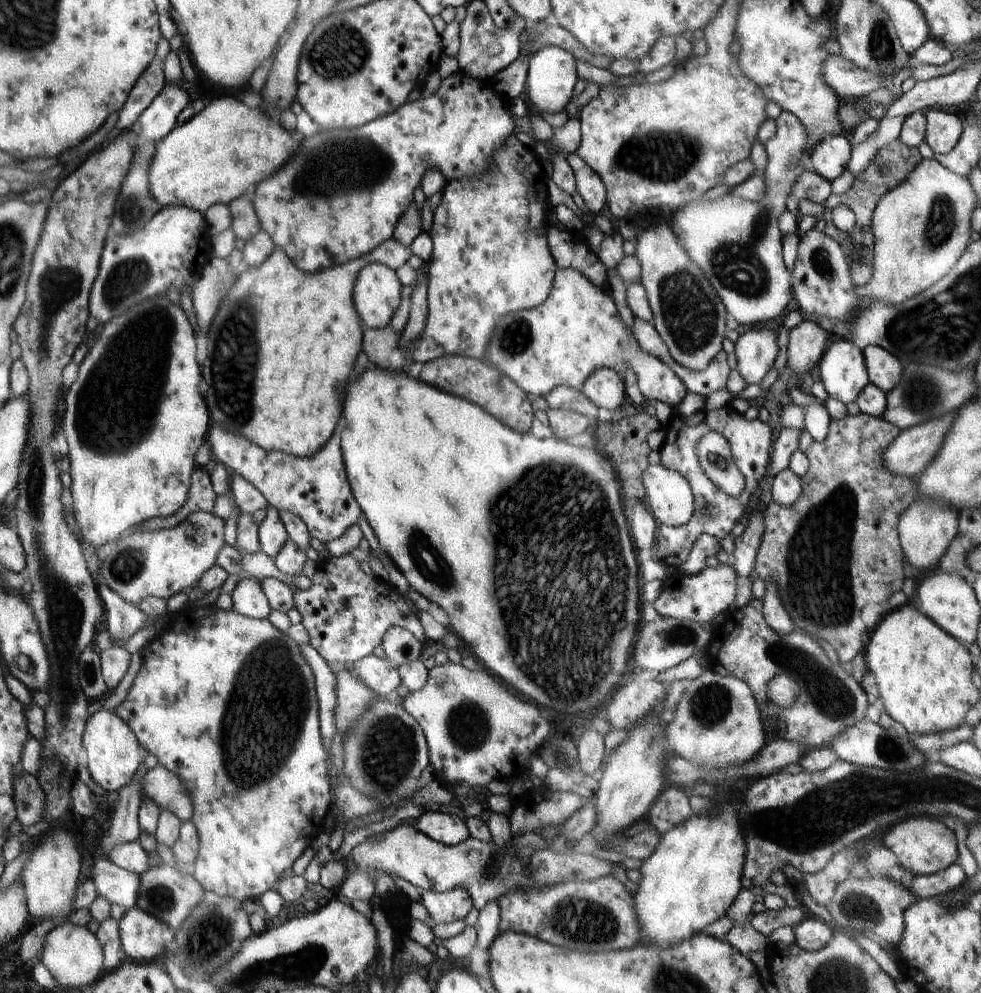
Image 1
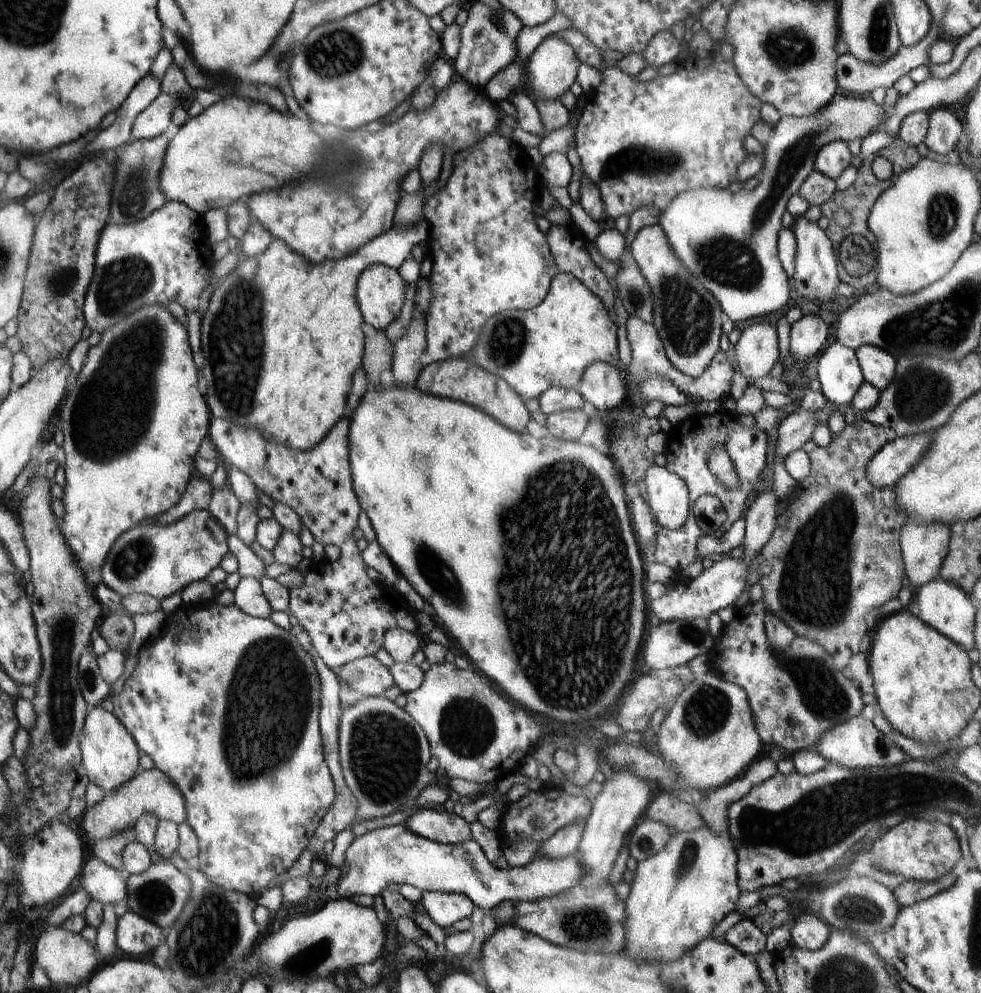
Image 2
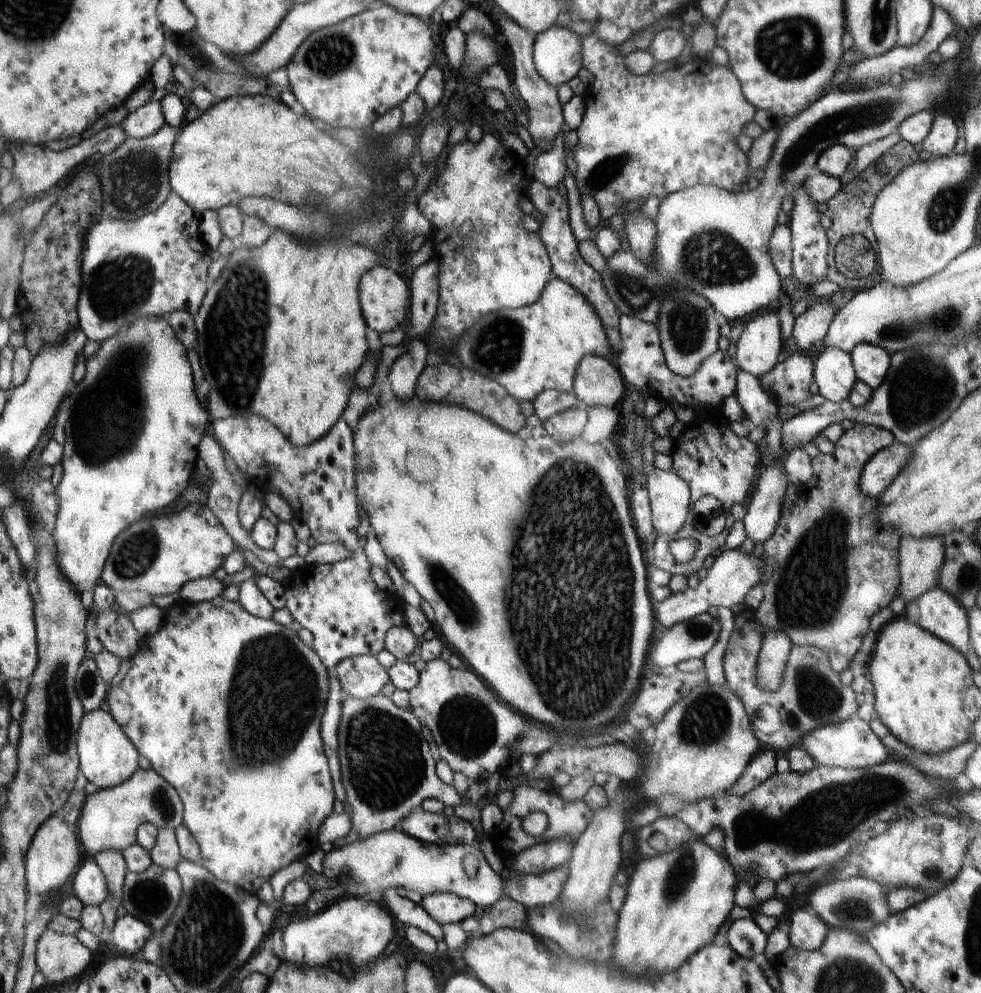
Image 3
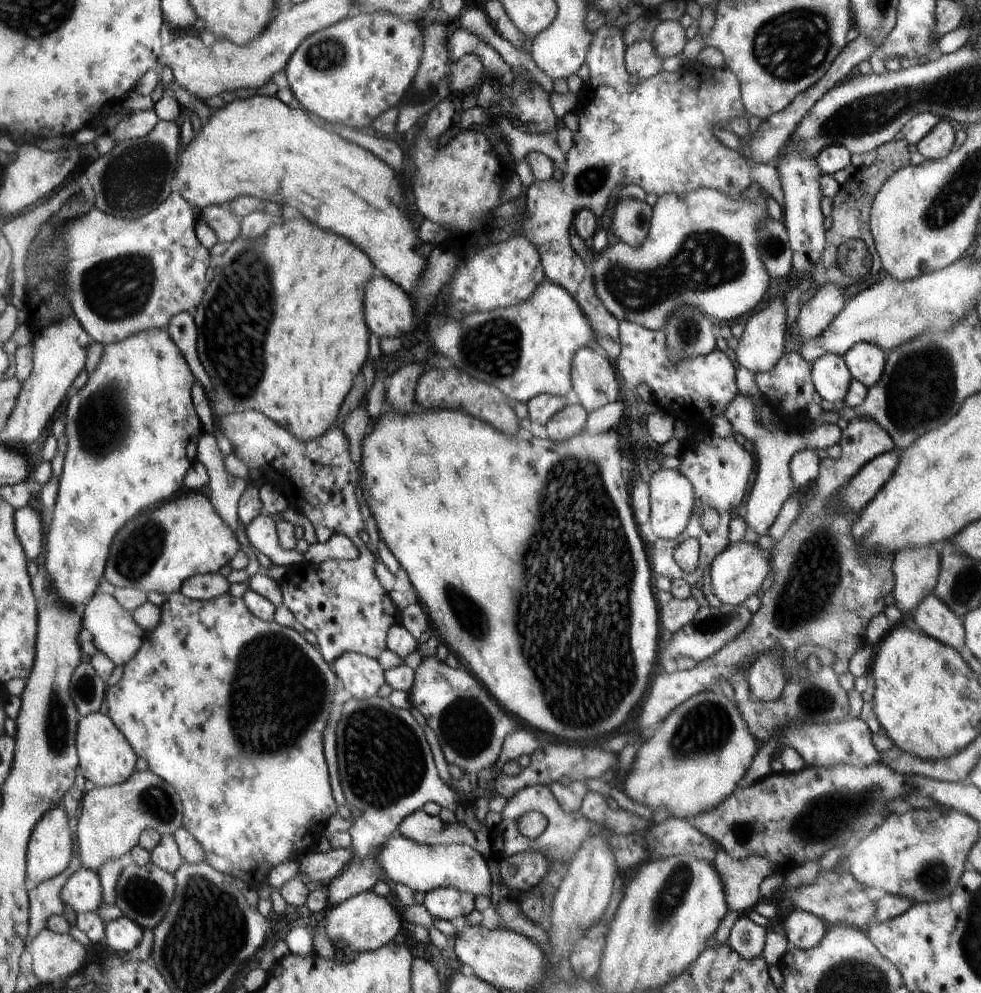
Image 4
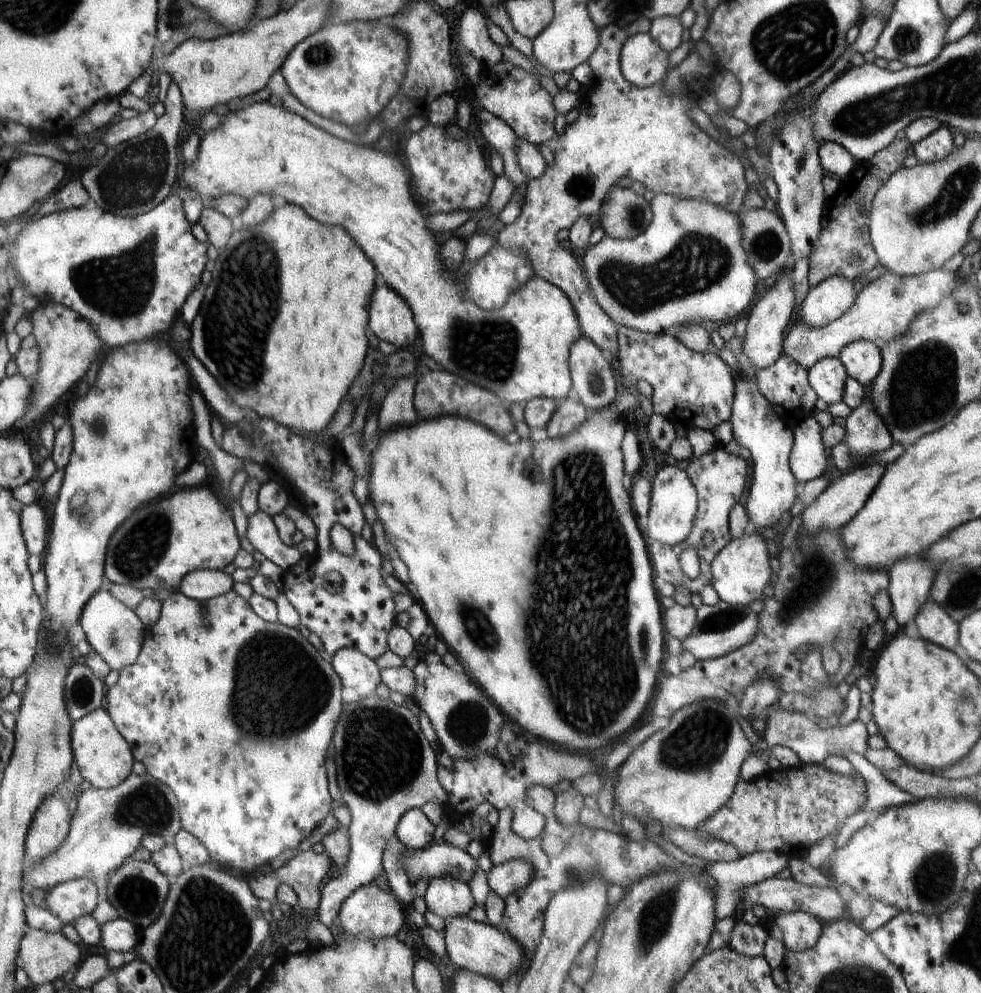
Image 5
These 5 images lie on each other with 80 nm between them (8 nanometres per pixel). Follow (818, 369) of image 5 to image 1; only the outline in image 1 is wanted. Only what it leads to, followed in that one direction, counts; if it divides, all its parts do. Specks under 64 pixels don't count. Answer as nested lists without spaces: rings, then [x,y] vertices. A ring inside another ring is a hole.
[[[840,340],[832,344],[819,364],[820,378],[826,392],[843,404],[856,401],[870,383],[864,354],[852,342]]]

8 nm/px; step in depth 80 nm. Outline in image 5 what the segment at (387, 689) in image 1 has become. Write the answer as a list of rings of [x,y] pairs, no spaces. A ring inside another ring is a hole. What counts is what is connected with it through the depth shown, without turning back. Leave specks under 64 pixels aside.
[[[351,648],[338,649],[332,656],[332,668],[340,677],[343,686],[354,688],[360,698],[375,694],[381,682],[376,661]]]

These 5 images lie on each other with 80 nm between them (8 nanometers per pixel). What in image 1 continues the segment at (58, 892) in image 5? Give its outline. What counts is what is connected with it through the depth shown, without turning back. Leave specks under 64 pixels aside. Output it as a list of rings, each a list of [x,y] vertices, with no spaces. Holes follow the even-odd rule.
[[[96,855],[90,879],[95,885],[97,894],[127,910],[135,907],[139,876],[116,867],[104,856]]]

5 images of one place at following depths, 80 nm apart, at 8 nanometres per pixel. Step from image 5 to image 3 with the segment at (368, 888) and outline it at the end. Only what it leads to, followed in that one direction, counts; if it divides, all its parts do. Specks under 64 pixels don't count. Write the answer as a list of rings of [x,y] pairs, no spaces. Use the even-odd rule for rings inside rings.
[[[362,897],[338,898],[311,919],[287,926],[283,932],[284,954],[280,960],[282,963],[288,961],[297,964],[306,970],[330,965],[332,956],[336,956],[338,961],[348,956],[353,963],[370,963],[384,952],[396,934],[392,918],[382,902],[373,903]]]

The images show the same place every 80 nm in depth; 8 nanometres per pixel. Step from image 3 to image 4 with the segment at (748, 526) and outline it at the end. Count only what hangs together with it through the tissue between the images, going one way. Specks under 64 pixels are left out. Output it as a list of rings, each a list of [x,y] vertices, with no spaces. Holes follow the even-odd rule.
[[[740,393],[728,405],[724,417],[733,426],[733,432],[742,434],[754,446],[756,458],[758,459],[758,473],[752,490],[748,491],[743,505],[742,517],[748,526],[754,528],[760,536],[768,535],[768,530],[772,526],[782,504],[793,496],[796,492],[796,484],[792,480],[789,464],[791,458],[804,447],[816,447],[829,449],[838,445],[841,439],[841,429],[836,423],[820,423],[816,428],[796,433],[794,429],[789,429],[786,424],[778,423],[772,430],[763,425],[758,418],[759,410],[757,402],[753,396],[746,396]]]

